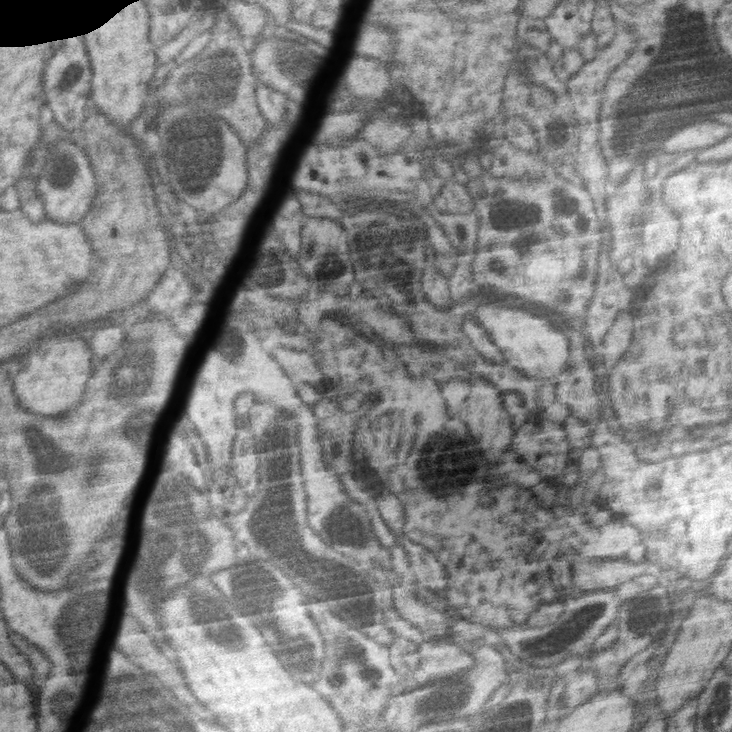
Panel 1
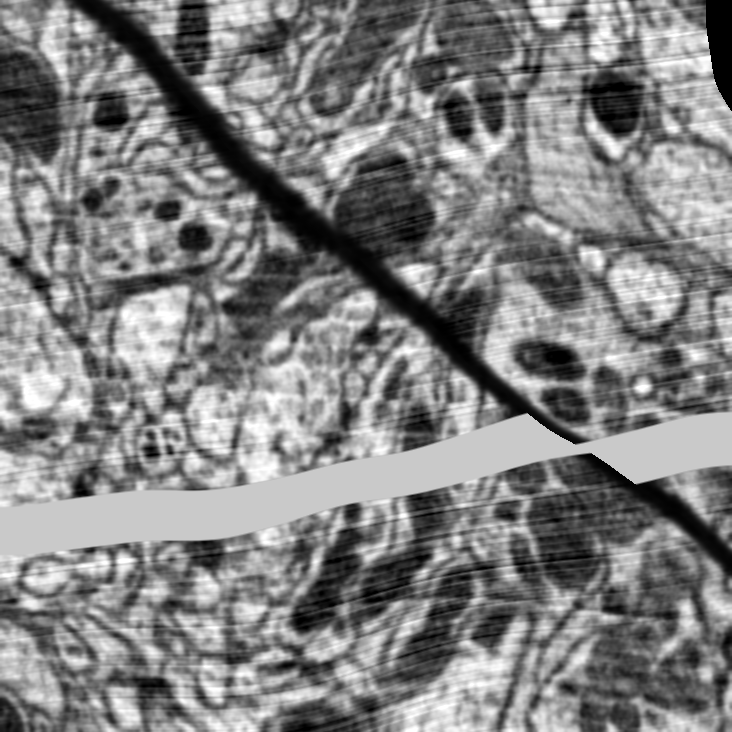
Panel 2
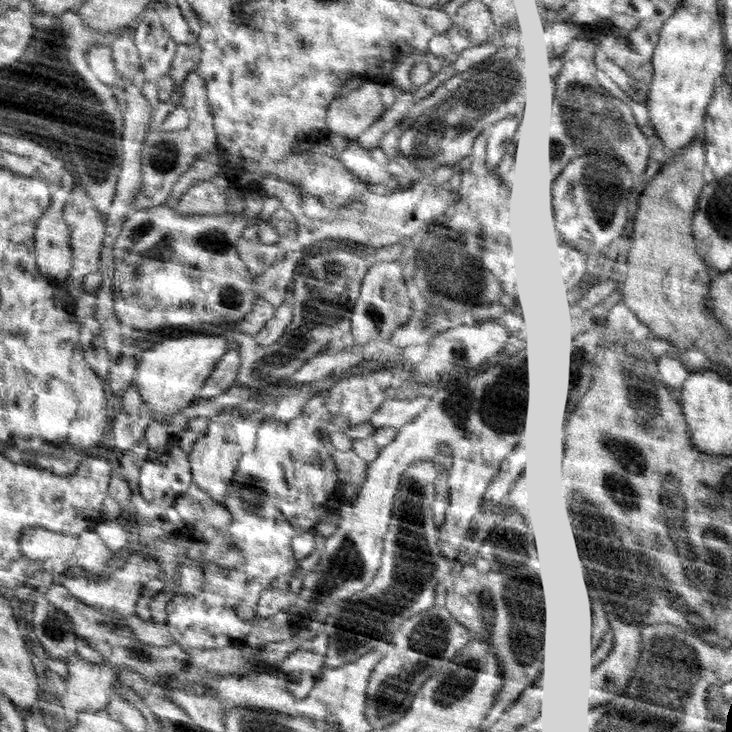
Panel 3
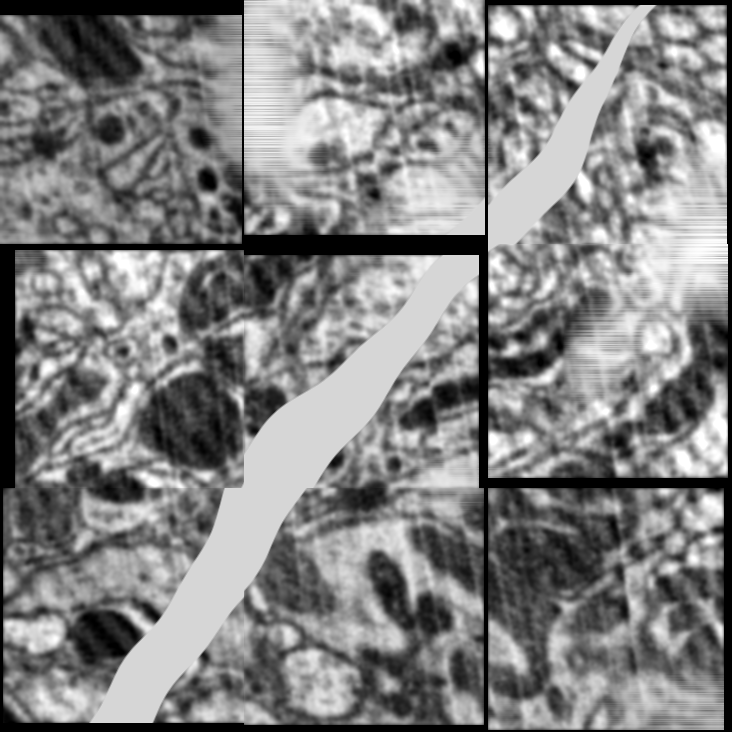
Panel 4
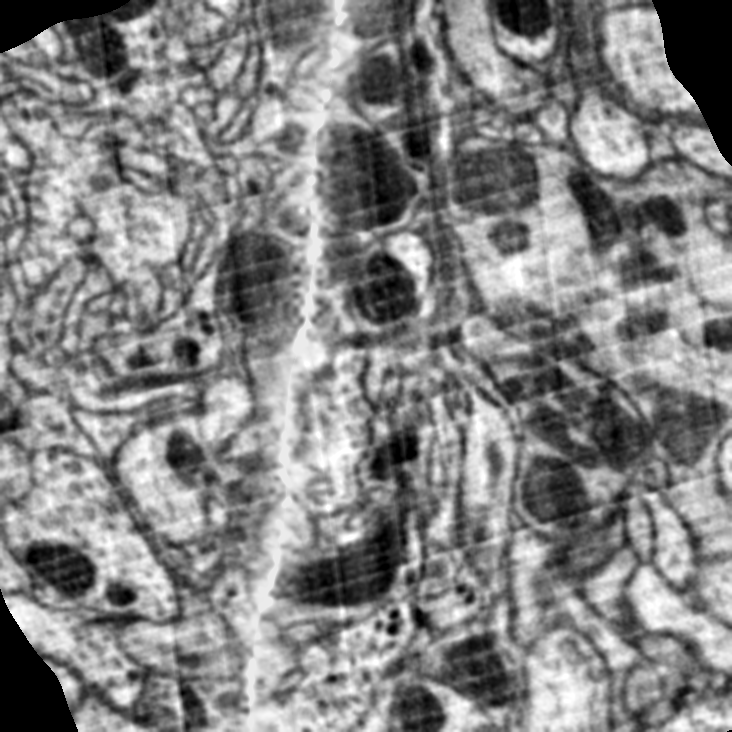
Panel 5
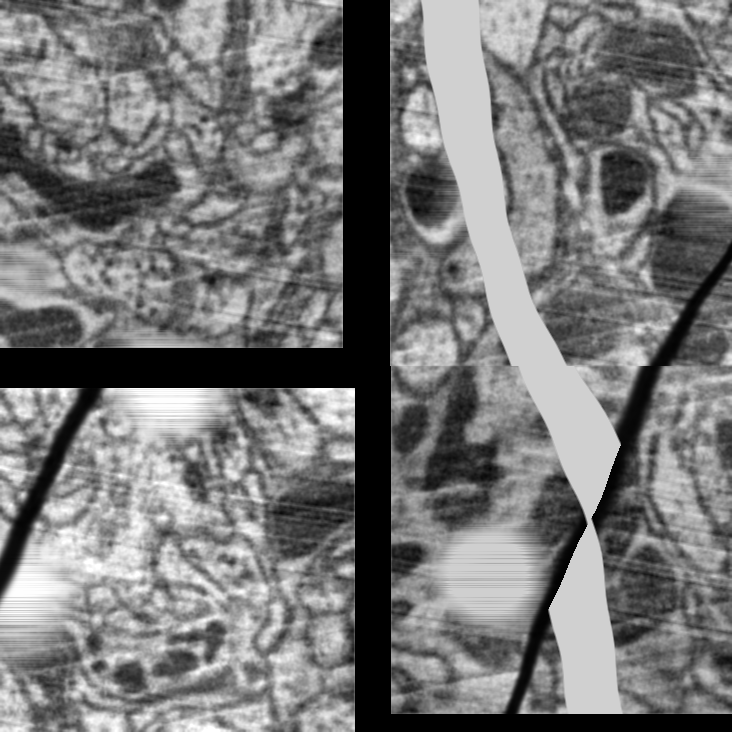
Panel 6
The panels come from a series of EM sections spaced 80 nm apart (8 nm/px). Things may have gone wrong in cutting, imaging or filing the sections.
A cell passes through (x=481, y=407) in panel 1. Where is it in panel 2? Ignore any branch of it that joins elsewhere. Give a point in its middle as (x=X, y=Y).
(x=213, y=417)

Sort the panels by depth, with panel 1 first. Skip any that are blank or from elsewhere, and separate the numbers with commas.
1, 3, 2, 4, 6, 5

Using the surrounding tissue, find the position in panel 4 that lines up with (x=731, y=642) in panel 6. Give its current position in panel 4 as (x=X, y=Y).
(x=648, y=407)

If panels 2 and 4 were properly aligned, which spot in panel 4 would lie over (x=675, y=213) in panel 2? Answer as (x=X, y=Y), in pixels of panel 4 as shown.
(x=256, y=716)

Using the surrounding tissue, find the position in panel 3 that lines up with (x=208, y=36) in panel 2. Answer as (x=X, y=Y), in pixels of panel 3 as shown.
(x=316, y=58)

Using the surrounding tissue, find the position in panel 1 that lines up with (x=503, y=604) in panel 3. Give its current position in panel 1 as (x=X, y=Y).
(x=178, y=552)

